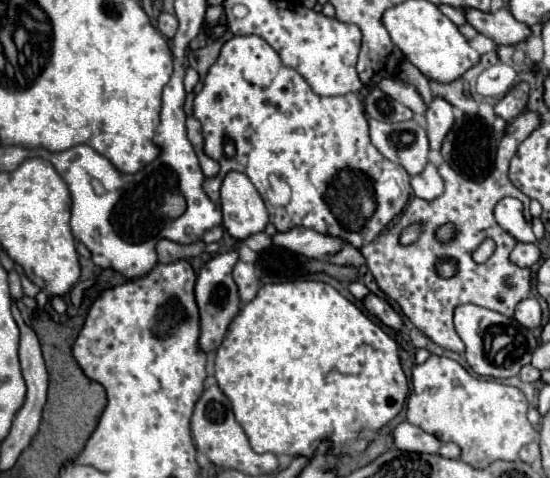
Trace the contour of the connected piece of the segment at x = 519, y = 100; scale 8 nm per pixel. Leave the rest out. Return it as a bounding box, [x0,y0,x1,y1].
[495,82,529,122]

